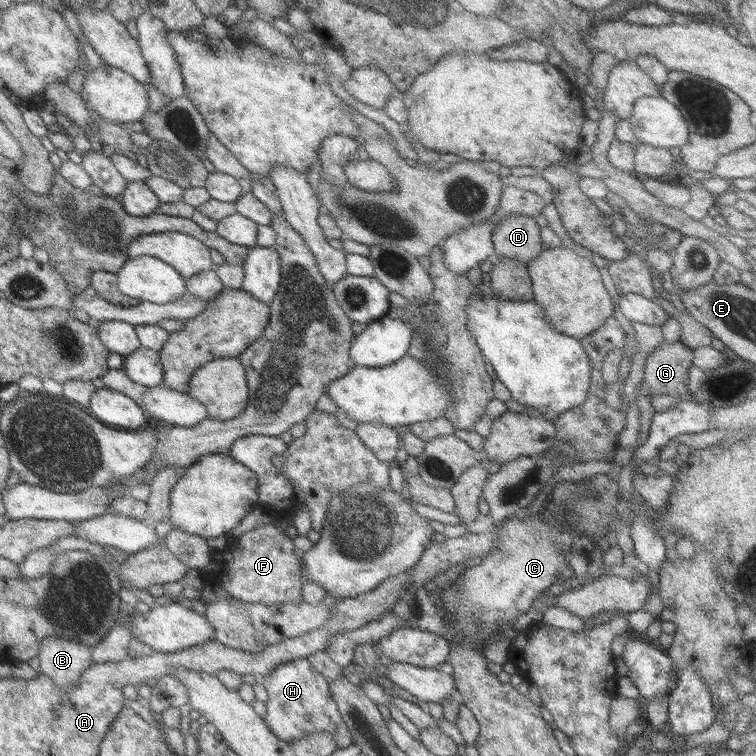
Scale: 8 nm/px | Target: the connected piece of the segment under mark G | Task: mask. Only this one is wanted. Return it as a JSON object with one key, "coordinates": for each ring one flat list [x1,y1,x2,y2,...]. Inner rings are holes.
{"coordinates":[[664,341,646,359,640,393,646,398,667,394,680,401,690,401,694,393,688,389,688,368,693,365,693,358,693,349,680,341]]}

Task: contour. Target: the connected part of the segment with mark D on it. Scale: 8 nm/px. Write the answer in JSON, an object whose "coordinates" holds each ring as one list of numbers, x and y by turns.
{"coordinates":[[506,215,495,222,492,242,495,250,494,268,489,273,491,291,495,297,508,300,532,301,533,284,528,277,527,264,544,248,536,219,524,215]]}

